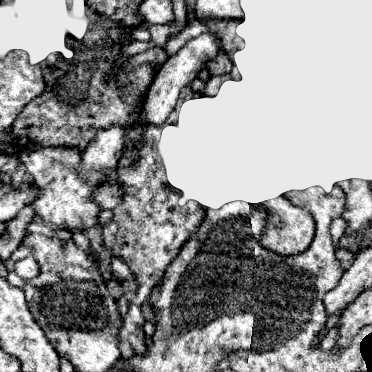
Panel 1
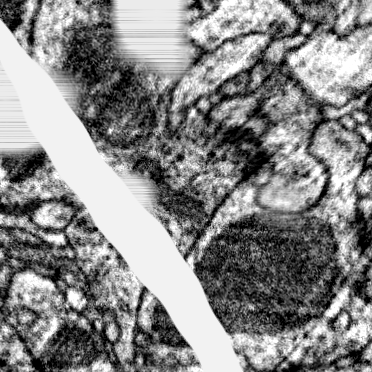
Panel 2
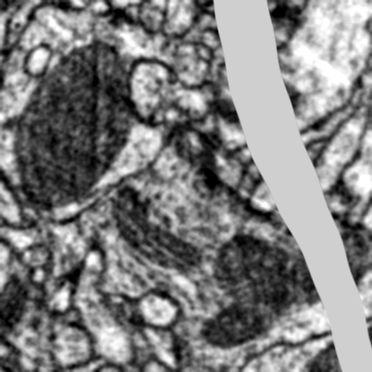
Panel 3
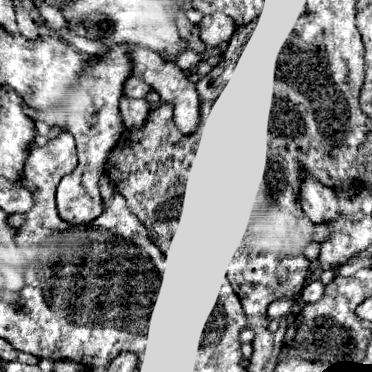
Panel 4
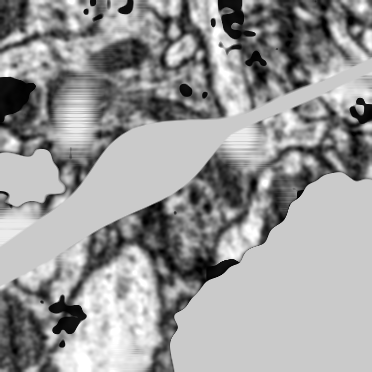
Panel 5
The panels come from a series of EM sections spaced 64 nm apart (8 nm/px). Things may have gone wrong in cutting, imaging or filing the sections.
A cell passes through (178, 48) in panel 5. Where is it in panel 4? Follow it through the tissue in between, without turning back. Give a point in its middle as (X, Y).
(322, 206)

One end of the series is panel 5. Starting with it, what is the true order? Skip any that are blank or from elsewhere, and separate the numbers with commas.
5, 3, 2, 4, 1

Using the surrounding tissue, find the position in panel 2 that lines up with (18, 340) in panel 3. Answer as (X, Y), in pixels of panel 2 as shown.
(49, 335)

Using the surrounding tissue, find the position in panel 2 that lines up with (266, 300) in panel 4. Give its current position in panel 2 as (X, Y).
(117, 302)

